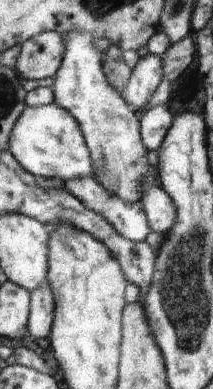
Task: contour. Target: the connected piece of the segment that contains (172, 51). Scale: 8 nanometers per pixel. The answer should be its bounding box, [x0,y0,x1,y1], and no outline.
[161,36,196,83]

